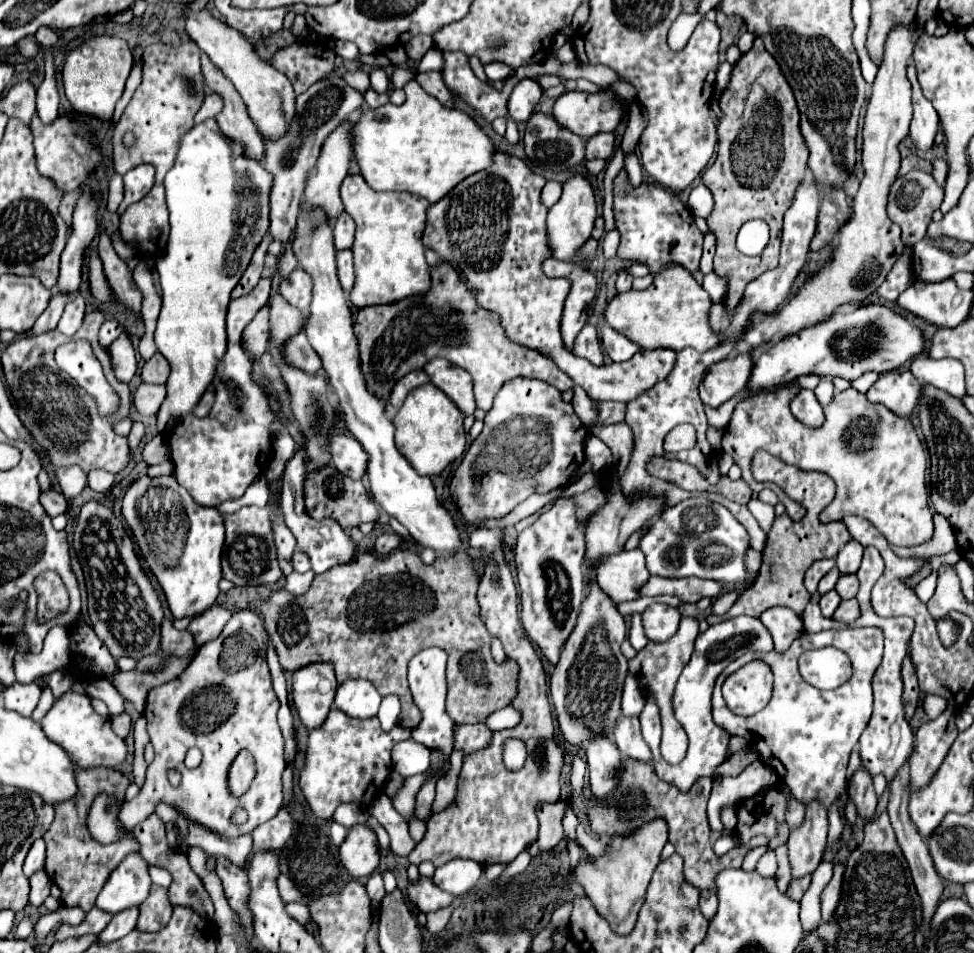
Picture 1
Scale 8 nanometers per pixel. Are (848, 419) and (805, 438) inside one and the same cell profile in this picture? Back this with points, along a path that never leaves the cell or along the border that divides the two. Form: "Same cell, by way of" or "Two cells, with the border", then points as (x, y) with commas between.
Same cell, by way of (826, 436)

